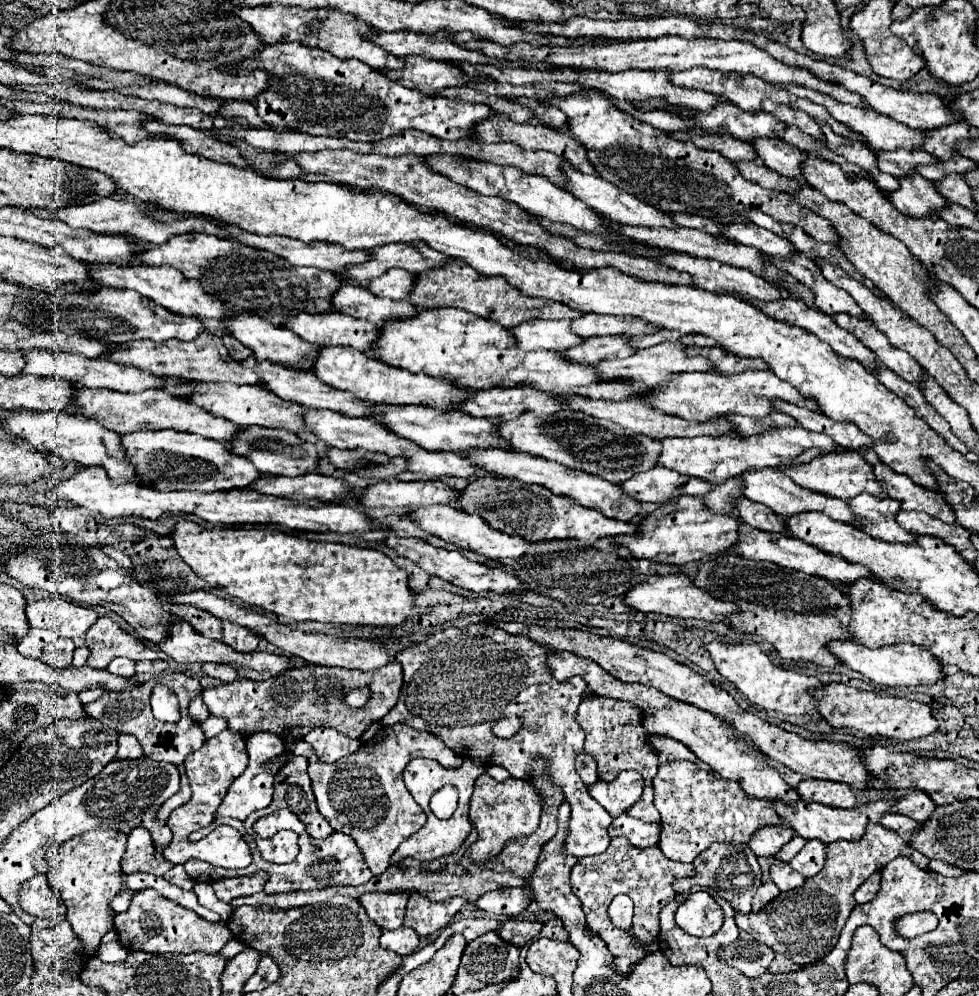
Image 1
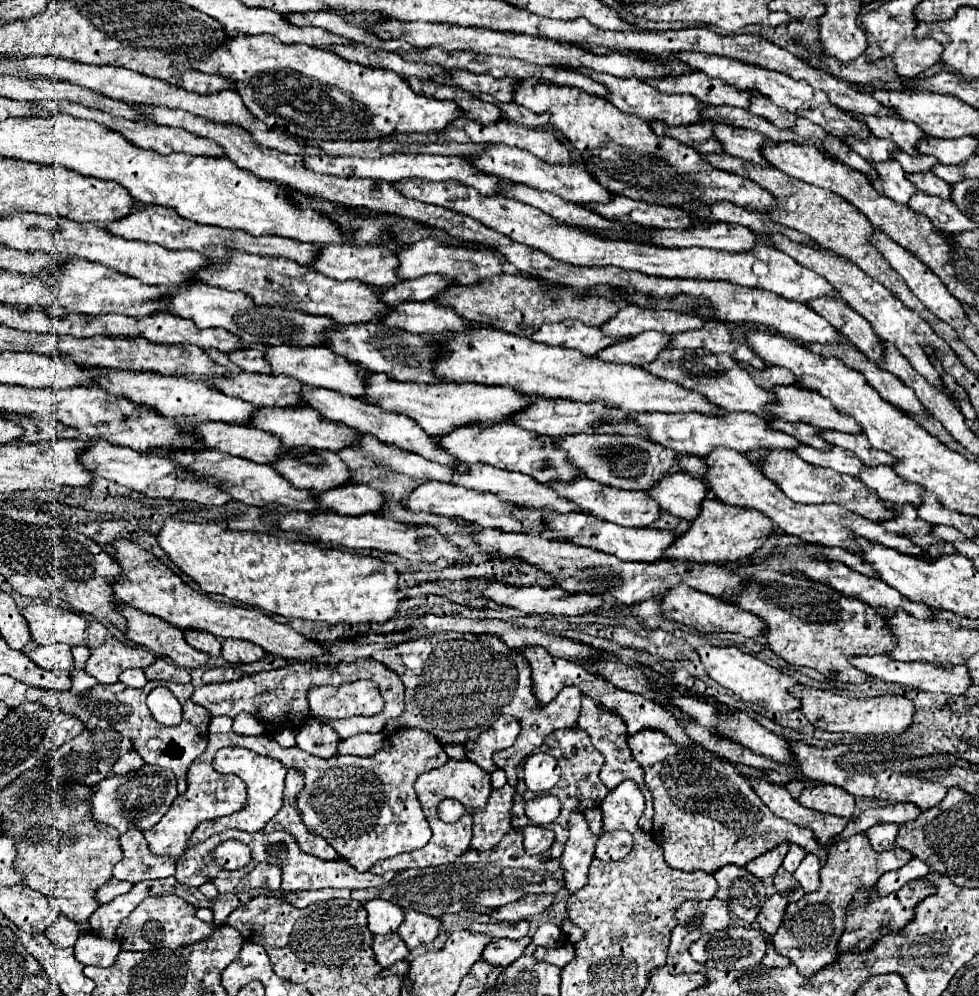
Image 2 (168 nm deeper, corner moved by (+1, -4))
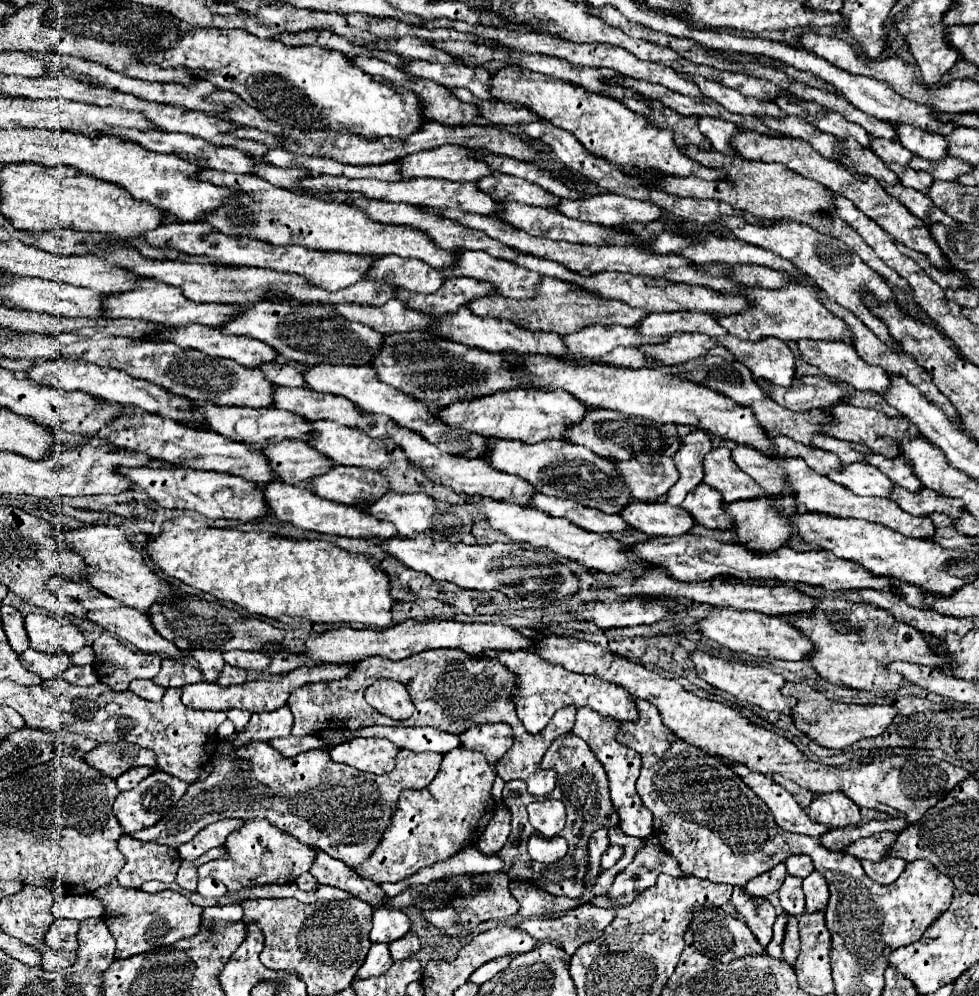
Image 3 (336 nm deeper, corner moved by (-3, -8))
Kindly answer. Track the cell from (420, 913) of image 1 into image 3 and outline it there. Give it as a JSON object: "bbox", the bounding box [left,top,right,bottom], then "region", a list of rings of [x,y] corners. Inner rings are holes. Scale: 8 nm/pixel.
{"bbox":[390,932,420,962],"region":[[[408,932],[406,936],[402,936],[400,940],[390,944],[390,956],[394,962],[398,960],[406,960],[412,954],[416,954],[420,950],[420,938],[414,932]]]}

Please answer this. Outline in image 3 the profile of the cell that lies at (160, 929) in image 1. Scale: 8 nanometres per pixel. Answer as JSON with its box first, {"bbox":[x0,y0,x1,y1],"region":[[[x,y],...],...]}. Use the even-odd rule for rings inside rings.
{"bbox":[92,884,202,958],"region":[[[108,884],[92,892],[92,896],[104,904],[102,918],[116,940],[116,958],[130,958],[134,954],[174,944],[176,940],[194,936],[200,928],[202,908],[190,904],[182,894],[172,890],[164,890],[160,894],[146,894],[140,889]]]}

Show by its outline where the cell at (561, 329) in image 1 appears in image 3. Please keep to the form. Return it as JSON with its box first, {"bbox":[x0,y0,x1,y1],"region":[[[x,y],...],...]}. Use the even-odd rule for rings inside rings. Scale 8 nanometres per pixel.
{"bbox":[562,326,668,358],"region":[[[590,326],[584,328],[576,334],[562,336],[568,350],[576,358],[600,358],[608,354],[616,346],[644,346],[644,344],[662,344],[668,340],[666,336],[660,338],[650,338],[650,336],[640,336],[636,328],[626,328],[626,326]]]}

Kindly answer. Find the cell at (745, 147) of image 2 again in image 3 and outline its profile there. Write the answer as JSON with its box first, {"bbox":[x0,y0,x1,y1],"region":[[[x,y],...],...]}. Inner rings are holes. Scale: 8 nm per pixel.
{"bbox":[698,116,738,154],"region":[[[702,116],[702,118],[698,118],[698,126],[704,132],[704,136],[708,136],[708,140],[712,142],[712,146],[718,152],[722,152],[722,154],[736,154],[734,148],[730,146],[732,132],[738,130],[738,126],[734,122],[726,122],[726,120],[720,120],[720,118]]]}

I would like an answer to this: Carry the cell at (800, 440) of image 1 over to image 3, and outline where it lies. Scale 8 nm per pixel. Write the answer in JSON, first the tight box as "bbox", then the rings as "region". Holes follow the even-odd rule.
{"bbox":[828,464,894,498],"region":[[[850,464],[844,466],[844,472],[830,472],[828,478],[834,480],[836,484],[844,484],[858,496],[890,498],[894,488],[892,480],[870,464]]]}

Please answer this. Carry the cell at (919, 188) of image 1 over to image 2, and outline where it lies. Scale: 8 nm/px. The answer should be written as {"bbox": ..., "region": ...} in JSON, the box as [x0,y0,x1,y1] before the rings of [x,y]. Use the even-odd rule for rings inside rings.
{"bbox":[872,160,916,204],"region":[[[896,160],[890,162],[880,162],[880,164],[872,164],[880,176],[880,182],[884,186],[884,194],[900,204],[908,204],[910,196],[916,194],[916,186],[906,178],[904,170],[900,168],[900,164]]]}

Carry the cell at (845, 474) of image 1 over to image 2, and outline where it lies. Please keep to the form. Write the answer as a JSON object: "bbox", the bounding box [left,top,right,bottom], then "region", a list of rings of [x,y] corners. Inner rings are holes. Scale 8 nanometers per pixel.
{"bbox":[856,464,924,504],"region":[[[880,464],[876,468],[866,466],[856,478],[860,478],[862,484],[872,488],[872,492],[880,496],[880,500],[888,500],[892,504],[920,504],[920,494],[924,488],[896,476],[896,472],[886,464]]]}

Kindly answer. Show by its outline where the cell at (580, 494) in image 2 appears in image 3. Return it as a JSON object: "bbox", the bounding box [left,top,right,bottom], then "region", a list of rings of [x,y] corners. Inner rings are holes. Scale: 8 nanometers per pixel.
{"bbox":[620,502,696,536],"region":[[[632,502],[620,516],[648,536],[682,536],[696,524],[684,508],[654,502]]]}

